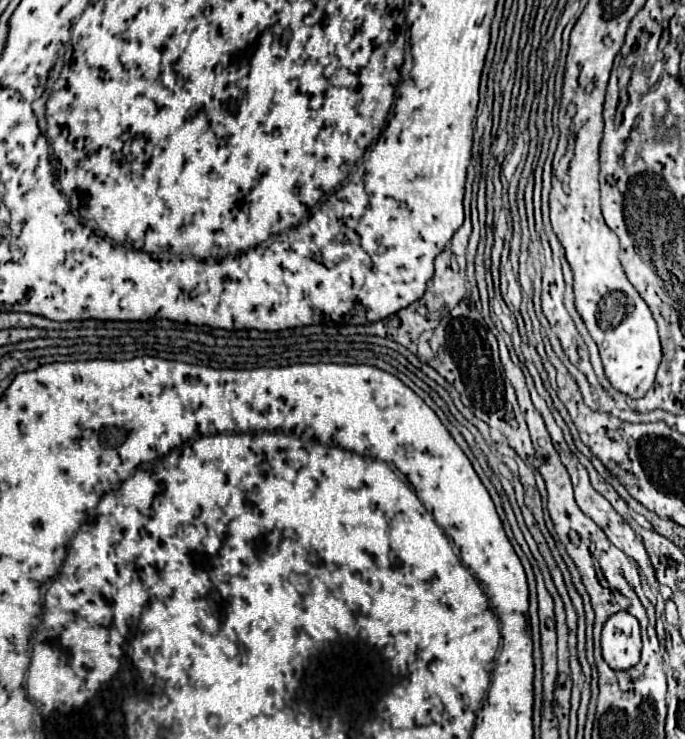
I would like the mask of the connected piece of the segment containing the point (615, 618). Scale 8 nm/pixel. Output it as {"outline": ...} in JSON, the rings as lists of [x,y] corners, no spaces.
{"outline":[[[626,611],[614,613],[602,629],[602,655],[612,669],[628,669],[640,661],[640,623]]]}

